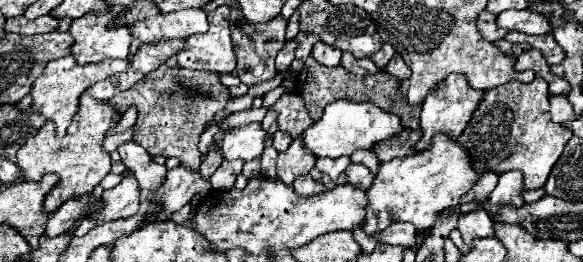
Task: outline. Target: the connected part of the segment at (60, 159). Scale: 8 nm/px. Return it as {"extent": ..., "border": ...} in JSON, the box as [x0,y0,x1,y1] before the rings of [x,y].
{"extent":[16,93,114,213],"border":[[[84,93],[80,97],[78,113],[72,117],[64,137],[58,139],[56,131],[51,131],[51,121],[47,121],[34,137],[26,141],[24,147],[18,149],[16,163],[22,169],[24,179],[40,179],[44,173],[56,173],[60,177],[56,187],[44,199],[44,213],[56,211],[66,199],[78,199],[90,193],[110,173],[110,155],[102,149],[102,141],[110,127],[114,127],[114,109],[106,101],[96,101]]]}

